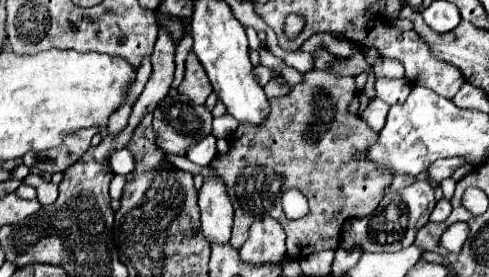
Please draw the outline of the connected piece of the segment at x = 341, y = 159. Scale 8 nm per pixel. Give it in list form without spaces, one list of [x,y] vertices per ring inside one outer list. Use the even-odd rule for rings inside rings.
[[[324,48],[314,52],[314,70],[304,74],[304,82],[294,86],[288,96],[272,98],[272,112],[262,126],[246,126],[240,124],[232,138],[228,156],[218,154],[212,160],[212,172],[224,182],[226,192],[234,206],[234,230],[230,244],[240,250],[248,238],[248,228],[258,216],[271,216],[278,220],[286,230],[286,254],[292,260],[302,260],[318,250],[338,250],[342,238],[342,226],[352,218],[366,218],[376,210],[380,200],[384,198],[384,190],[392,184],[394,174],[386,172],[378,174],[378,166],[370,164],[368,146],[378,140],[378,134],[368,128],[364,120],[356,120],[356,116],[348,114],[348,104],[356,94],[354,78],[334,76],[328,66],[336,58]],[[298,186],[298,190],[308,198],[310,212],[302,220],[286,220],[282,212],[282,194],[284,190]]]

